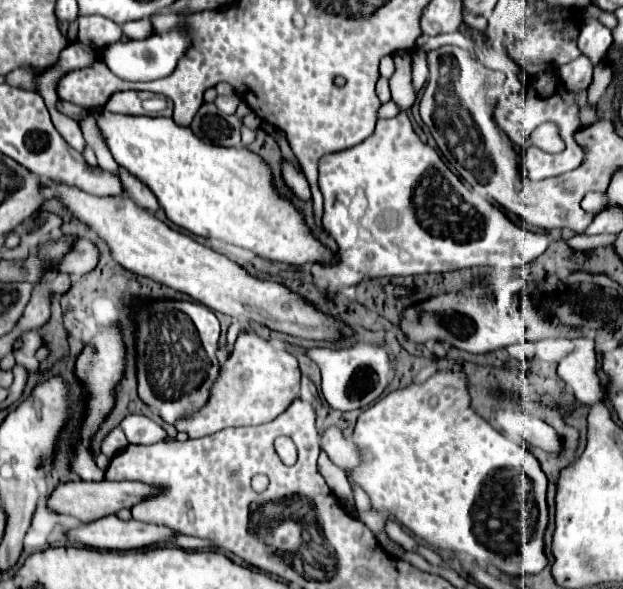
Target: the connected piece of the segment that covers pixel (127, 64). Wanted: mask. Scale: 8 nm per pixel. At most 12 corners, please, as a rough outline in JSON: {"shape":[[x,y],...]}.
{"shape":[[178,28],[112,44],[108,68],[130,82],[170,76],[190,46]]}

